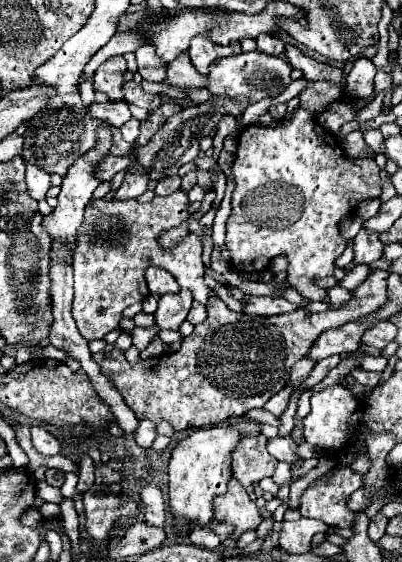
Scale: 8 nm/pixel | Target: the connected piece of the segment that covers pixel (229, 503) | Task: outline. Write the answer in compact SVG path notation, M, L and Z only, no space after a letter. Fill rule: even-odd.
M229 480L227 492L215 496L215 520L233 526L233 536L239 538L247 530L255 530L263 516L255 502L249 500L249 494L237 480Z

